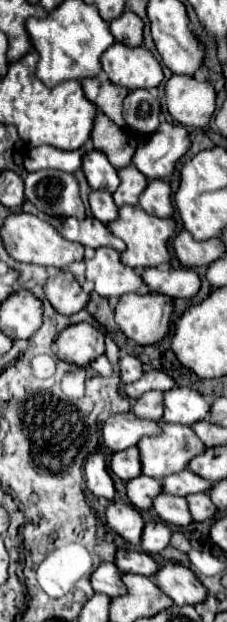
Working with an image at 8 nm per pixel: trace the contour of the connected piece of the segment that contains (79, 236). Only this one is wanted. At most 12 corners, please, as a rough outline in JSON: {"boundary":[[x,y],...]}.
{"boundary":[[92,216],[64,218],[60,234],[90,248],[110,246],[124,242]]}

